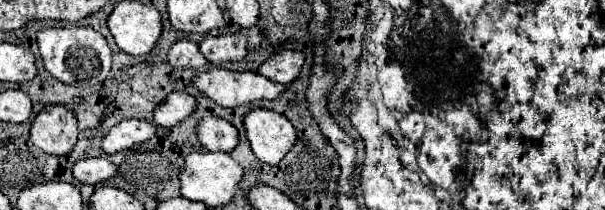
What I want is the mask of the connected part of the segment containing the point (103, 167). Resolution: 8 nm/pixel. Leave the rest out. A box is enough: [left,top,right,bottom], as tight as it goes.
[73,158,115,184]

